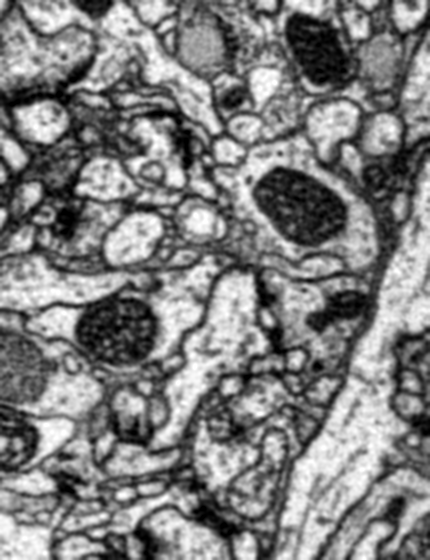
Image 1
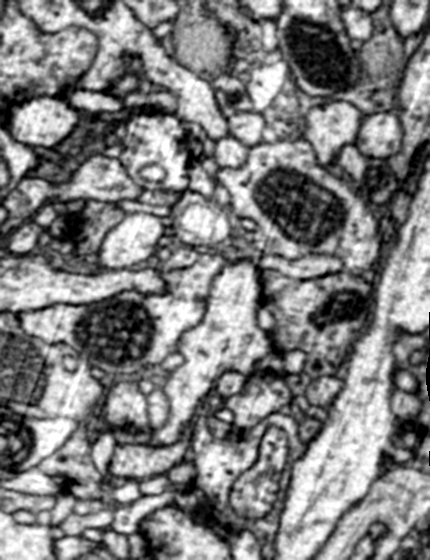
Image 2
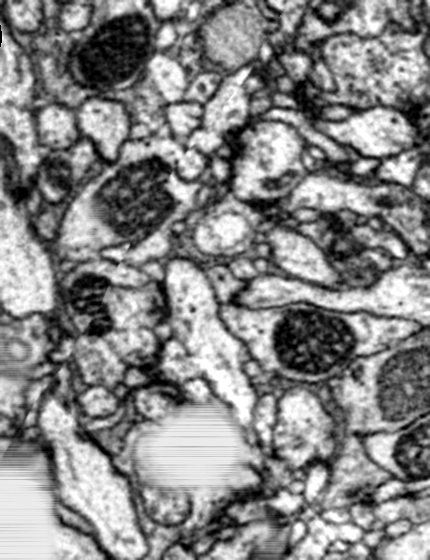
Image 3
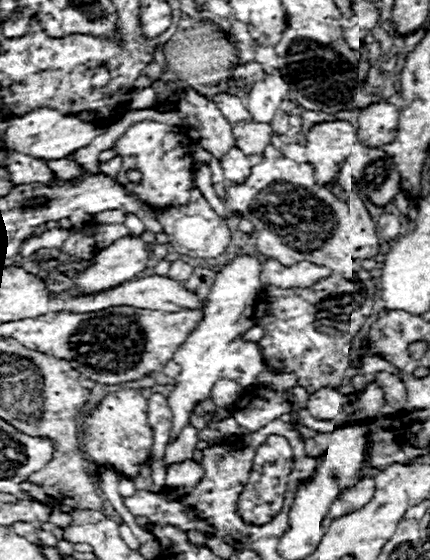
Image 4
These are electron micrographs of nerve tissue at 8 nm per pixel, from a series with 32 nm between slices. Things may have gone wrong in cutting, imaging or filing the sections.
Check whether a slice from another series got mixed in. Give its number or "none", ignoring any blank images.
none

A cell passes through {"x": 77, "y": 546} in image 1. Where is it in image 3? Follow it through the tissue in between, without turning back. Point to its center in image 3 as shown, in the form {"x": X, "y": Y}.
{"x": 360, "y": 554}

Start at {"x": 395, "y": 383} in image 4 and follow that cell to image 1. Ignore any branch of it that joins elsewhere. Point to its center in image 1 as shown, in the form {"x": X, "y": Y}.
{"x": 412, "y": 406}

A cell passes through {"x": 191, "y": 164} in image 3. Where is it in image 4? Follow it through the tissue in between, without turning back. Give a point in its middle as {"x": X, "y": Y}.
{"x": 237, "y": 168}

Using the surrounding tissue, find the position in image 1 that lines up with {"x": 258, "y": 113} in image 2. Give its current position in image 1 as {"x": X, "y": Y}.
{"x": 258, "y": 113}

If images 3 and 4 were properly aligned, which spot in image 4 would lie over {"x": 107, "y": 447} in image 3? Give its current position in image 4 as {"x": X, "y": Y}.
{"x": 317, "y": 449}

